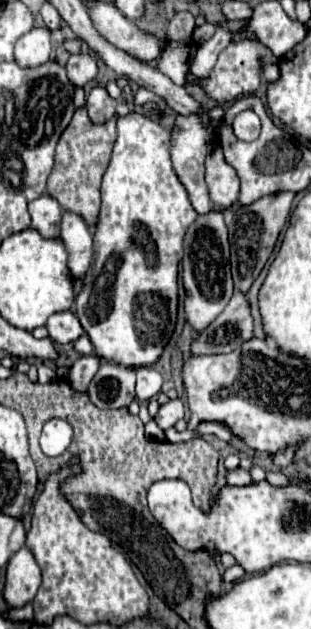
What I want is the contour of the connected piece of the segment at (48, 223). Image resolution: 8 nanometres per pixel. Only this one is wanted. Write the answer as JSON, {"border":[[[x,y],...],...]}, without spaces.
{"border":[[[42,194],[34,202],[30,202],[28,212],[32,216],[32,228],[38,230],[44,238],[58,238],[60,236],[60,216],[62,206],[50,194]]]}

